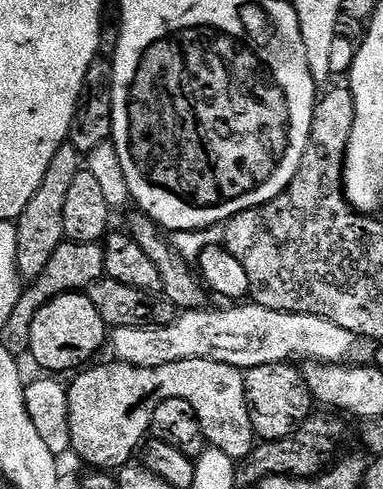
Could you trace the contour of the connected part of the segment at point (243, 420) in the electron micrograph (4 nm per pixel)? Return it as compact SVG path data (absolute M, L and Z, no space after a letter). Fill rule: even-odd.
M181 359L161 367L137 367L122 363L97 365L84 368L74 374L75 382L66 386L69 399L69 431L71 449L85 464L95 471L118 471L132 460L135 448L148 436L153 411L169 399L181 399L193 407L202 428L204 440L215 449L234 457L249 454L253 441L251 421L248 415L247 396L244 391L244 374L232 365L209 359Z

